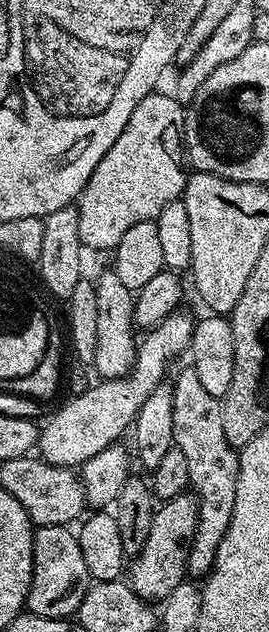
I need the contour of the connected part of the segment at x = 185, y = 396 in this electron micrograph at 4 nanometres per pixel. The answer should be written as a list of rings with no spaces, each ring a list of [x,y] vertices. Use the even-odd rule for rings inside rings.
[[[186,366],[186,369],[175,380],[172,380],[172,387],[174,390],[172,394],[172,434],[174,435],[174,447],[180,450],[180,454],[184,454],[184,458],[188,458],[190,488],[198,501],[198,525],[190,543],[190,553],[186,559],[186,570],[191,577],[199,576],[199,578],[205,578],[210,575],[210,569],[214,567],[216,550],[228,530],[228,522],[232,522],[232,506],[236,506],[238,452],[225,440],[221,399],[208,394],[208,390],[204,390],[200,378],[196,378],[196,370],[193,366]]]

